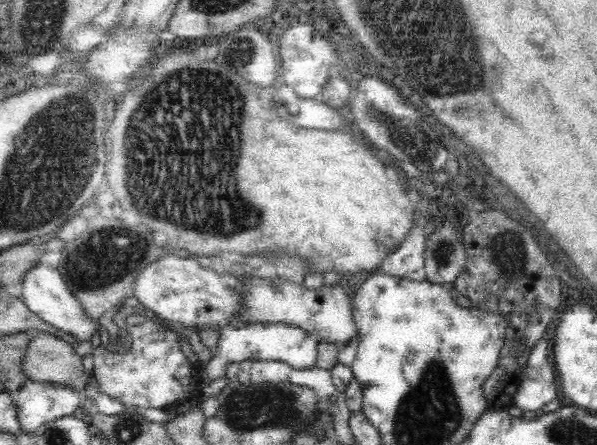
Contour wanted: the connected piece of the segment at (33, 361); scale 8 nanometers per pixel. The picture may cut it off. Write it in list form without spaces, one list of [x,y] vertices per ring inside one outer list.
[[[34,330],[22,357],[22,370],[29,380],[71,388],[73,392],[83,393],[87,379],[91,376],[85,371],[82,357],[75,353],[75,346],[43,330]]]

